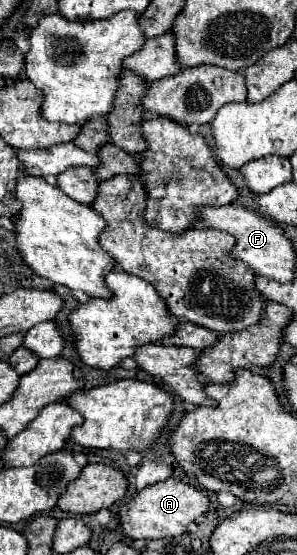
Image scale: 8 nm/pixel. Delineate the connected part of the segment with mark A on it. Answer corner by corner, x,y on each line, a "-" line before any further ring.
169,477
165,481
153,483
143,491
137,491
127,503
119,507
119,521
123,535
131,539
161,539
161,537
177,537
187,531
187,525
201,517
209,507
209,499
195,489
193,485

